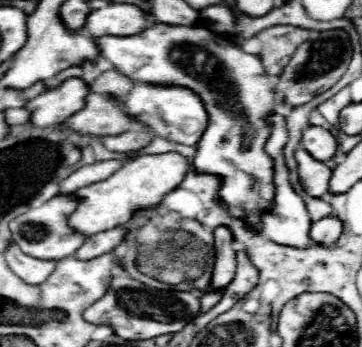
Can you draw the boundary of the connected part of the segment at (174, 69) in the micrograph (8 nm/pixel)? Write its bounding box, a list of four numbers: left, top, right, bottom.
[79,23,278,219]

